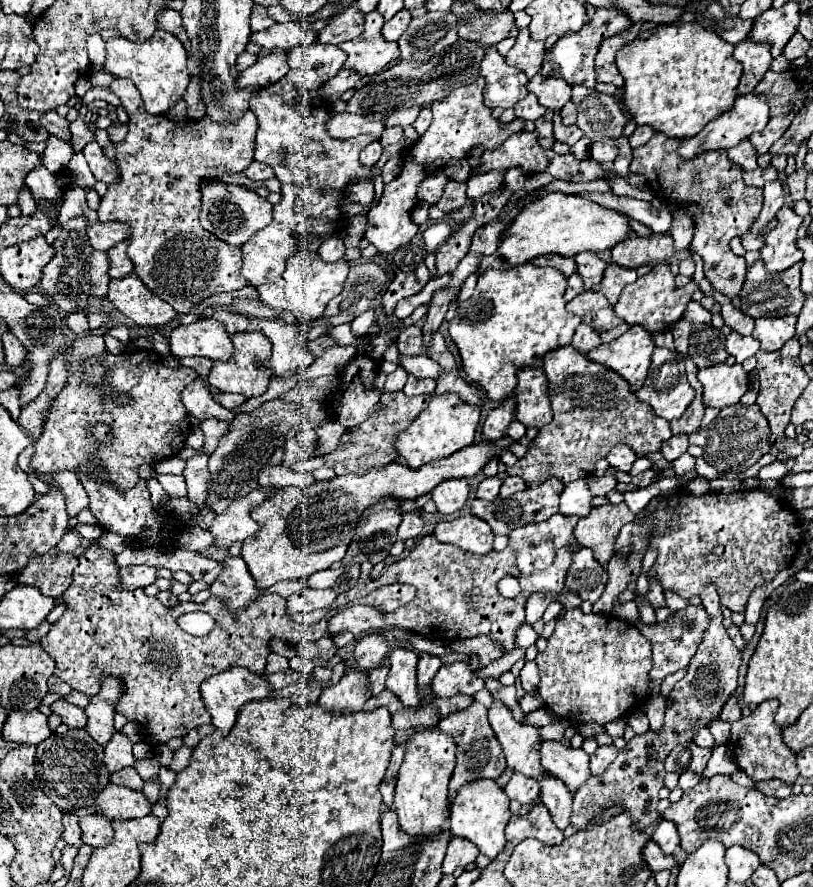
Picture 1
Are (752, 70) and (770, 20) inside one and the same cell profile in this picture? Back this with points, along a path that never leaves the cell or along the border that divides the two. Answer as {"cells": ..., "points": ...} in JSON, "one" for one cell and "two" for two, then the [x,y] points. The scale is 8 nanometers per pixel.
{"cells":"two","points":[[749,38],[751,41],[770,42],[770,44],[772,44],[771,53],[774,58]]}

